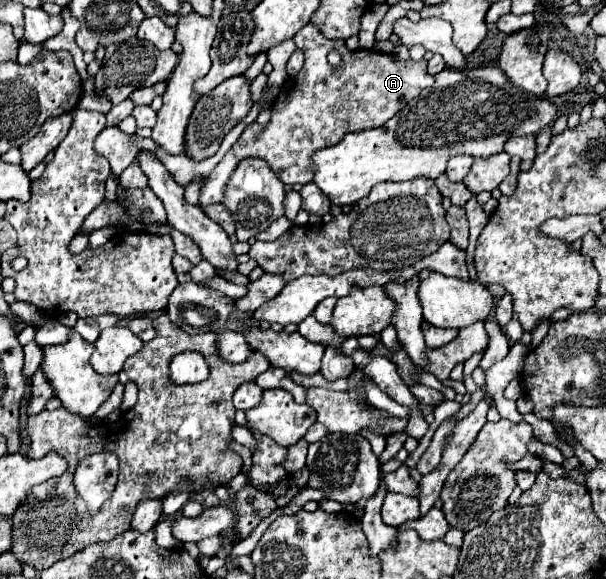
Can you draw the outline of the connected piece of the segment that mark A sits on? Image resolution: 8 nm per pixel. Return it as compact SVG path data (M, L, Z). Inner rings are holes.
M311 22L305 28L301 28L293 40L295 40L297 48L305 54L305 66L303 66L303 70L297 76L287 78L285 84L281 86L281 92L279 92L279 96L275 98L275 102L271 106L273 116L271 116L269 126L263 128L257 122L253 122L251 126L247 126L243 130L241 138L233 144L233 148L217 164L217 168L205 180L205 186L203 186L201 198L199 198L199 206L209 206L209 204L221 202L223 200L223 188L225 188L231 172L237 168L237 164L243 158L249 158L249 156L267 160L269 166L271 166L271 170L279 176L279 180L283 184L291 184L293 186L293 184L309 184L309 182L313 182L313 162L311 162L313 152L337 144L349 132L361 132L361 130L367 130L367 128L379 128L379 126L383 126L409 100L417 98L417 94L421 94L421 90L433 86L433 76L427 74L427 62L425 60L419 60L419 62L415 62L415 60L401 62L395 56L381 54L377 50L355 50L355 52L351 52L351 50L347 50L347 46L345 46L343 40L329 40L329 38L325 38ZM333 48L337 48L339 54L341 54L341 58L343 58L341 66L337 66L337 68L329 66L329 62L327 62L327 54Z

